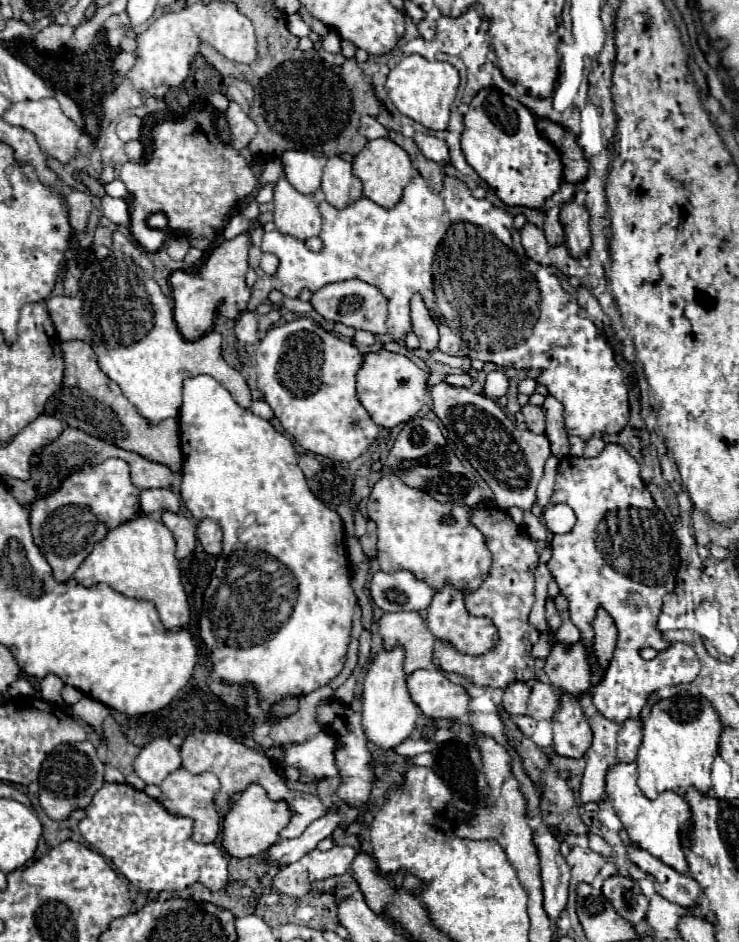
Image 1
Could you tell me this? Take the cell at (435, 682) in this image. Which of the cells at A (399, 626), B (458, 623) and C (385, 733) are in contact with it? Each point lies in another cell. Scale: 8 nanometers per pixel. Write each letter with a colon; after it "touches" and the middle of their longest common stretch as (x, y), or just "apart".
A: touches (420, 669)
B: apart
C: touches (411, 696)

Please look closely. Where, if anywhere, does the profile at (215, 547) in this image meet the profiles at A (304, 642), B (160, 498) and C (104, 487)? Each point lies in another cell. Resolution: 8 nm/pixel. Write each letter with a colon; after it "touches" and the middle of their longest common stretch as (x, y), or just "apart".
A: touches (221, 529)
B: apart
C: apart

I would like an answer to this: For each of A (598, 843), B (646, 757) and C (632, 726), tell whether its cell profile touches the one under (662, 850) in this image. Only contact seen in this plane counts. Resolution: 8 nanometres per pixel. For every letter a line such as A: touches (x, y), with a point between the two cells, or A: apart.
A: apart
B: touches (659, 794)
C: touches (626, 761)

